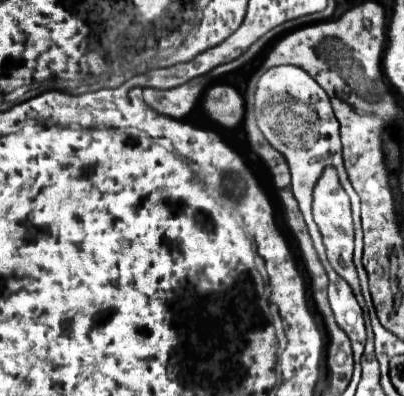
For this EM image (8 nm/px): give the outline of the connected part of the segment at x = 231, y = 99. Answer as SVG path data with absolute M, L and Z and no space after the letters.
M211 86L203 94L205 114L225 128L235 128L243 118L243 98L233 86Z

